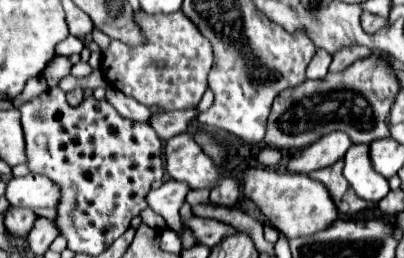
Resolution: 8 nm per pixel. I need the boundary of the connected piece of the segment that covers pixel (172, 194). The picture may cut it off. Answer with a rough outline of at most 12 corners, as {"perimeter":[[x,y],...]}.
{"perimeter":[[168,180],[146,196],[148,206],[178,234],[188,184]]}

